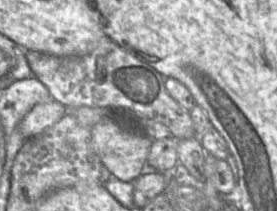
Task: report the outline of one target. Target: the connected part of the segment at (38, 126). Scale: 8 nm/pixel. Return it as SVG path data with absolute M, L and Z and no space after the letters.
M54 99L38 103L23 117L18 129L28 139L57 123L67 112L68 108Z

